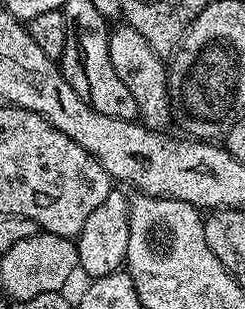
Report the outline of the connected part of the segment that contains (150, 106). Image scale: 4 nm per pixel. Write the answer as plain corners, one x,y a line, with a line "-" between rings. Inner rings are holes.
128,25
117,26
114,26
109,33
111,65
117,76
123,81
123,85
127,85
131,97
135,97
140,122
154,129
165,129
169,118
173,115
174,107
171,102
166,60
161,60
164,58
149,44
147,37
143,37
143,33
139,33

